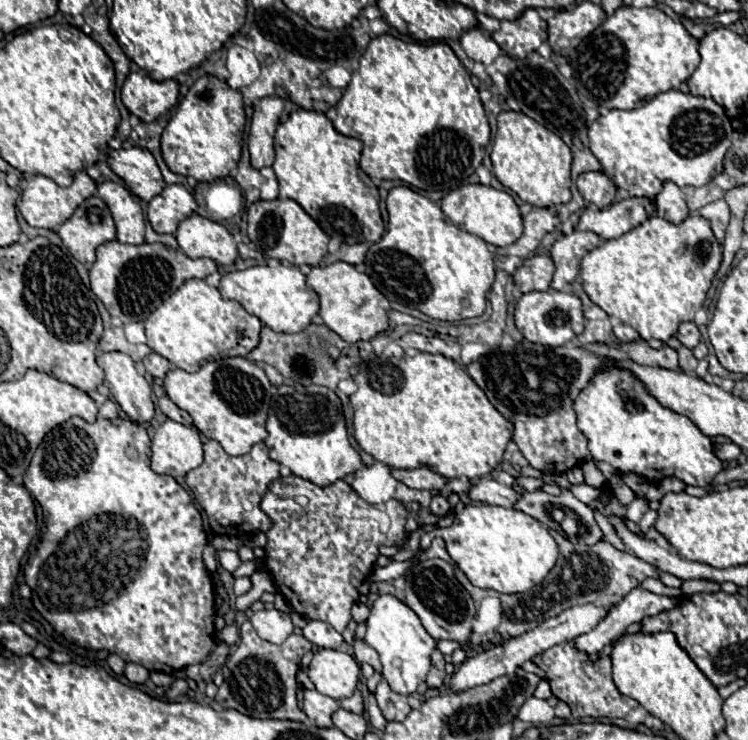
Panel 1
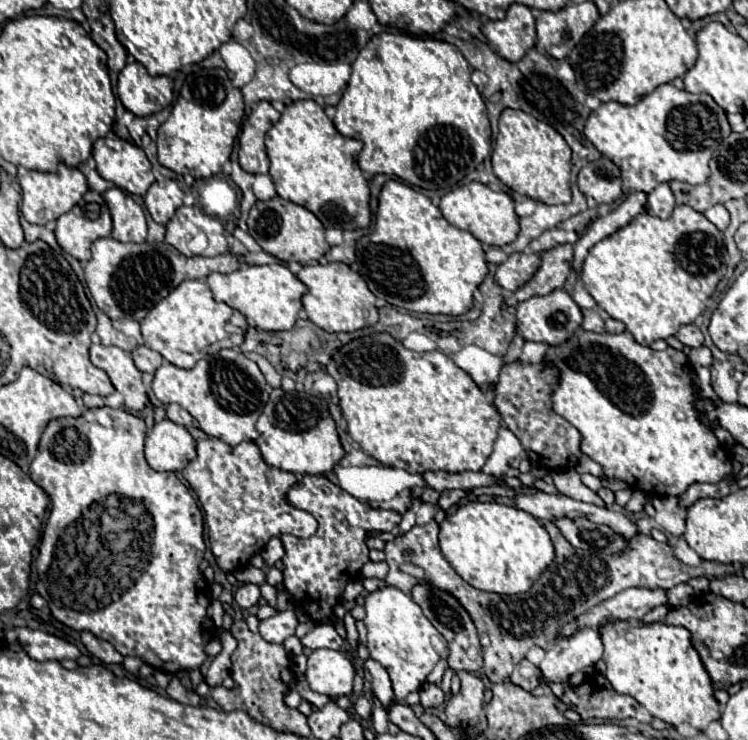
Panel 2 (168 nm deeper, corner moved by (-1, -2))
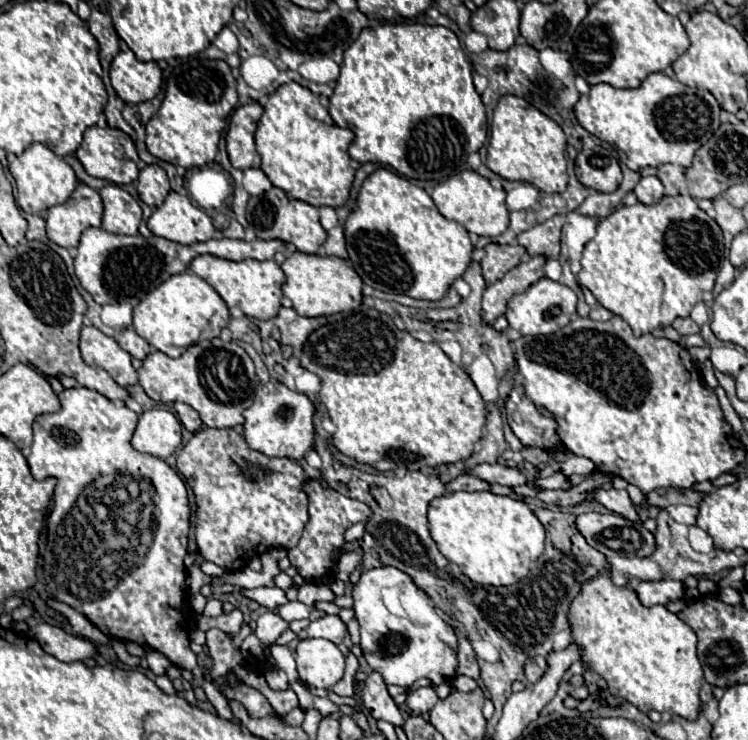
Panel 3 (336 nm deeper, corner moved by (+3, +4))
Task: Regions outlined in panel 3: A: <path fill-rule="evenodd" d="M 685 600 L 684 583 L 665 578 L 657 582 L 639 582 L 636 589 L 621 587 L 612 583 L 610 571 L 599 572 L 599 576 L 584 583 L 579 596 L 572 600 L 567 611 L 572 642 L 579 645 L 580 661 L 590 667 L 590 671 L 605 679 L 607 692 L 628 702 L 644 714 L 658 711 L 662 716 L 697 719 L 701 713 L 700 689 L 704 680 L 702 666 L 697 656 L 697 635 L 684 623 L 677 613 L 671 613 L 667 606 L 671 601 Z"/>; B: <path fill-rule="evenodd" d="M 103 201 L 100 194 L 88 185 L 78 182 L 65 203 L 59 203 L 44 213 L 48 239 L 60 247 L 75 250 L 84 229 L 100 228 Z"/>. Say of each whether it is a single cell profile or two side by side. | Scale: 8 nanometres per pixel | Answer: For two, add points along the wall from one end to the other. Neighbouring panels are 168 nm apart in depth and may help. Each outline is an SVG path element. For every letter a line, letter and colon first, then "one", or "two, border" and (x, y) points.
A: two, border (635, 589), (637, 597), (646, 606), (652, 604), (664, 604), (666, 606)
B: one

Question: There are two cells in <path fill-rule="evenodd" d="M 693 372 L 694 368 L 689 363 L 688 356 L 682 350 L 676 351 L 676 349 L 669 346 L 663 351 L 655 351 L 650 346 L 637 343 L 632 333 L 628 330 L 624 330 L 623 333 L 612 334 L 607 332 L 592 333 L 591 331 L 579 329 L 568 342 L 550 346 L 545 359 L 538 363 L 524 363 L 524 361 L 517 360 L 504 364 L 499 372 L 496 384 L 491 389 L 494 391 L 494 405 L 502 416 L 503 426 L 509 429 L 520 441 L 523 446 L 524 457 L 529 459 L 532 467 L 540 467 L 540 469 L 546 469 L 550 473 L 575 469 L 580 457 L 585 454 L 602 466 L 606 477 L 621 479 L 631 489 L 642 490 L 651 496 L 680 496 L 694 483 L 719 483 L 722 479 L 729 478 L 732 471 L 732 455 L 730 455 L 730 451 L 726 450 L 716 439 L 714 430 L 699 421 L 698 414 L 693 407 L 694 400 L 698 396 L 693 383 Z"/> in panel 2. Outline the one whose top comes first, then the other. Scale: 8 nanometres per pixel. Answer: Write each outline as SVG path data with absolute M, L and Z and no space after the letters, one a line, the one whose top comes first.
M579 329L575 336L571 340L568 340L568 342L550 346L544 360L555 363L556 367L560 368L558 388L552 393L554 411L556 411L557 415L564 417L566 421L572 423L573 427L576 427L581 436L582 453L597 461L602 466L606 477L621 479L629 485L629 488L636 491L642 490L651 496L663 497L667 495L680 496L690 486L694 485L694 483L719 483L722 479L731 476L732 455L730 455L730 451L726 450L718 439L716 439L714 430L704 425L702 421L699 421L698 414L693 407L694 400L698 396L695 384L693 383L694 368L689 363L688 356L682 350L676 351L676 349L669 346L663 351L655 351L650 346L637 343L632 333L628 330L624 330L623 333L612 334L607 332L592 333L591 331Z
M517 360L501 367L494 384L494 405L502 416L503 426L517 437L523 446L524 457L532 467L548 472L575 469L581 451L581 436L572 423L557 415L553 408L552 393L558 388L560 368L555 363L542 360L538 363L524 363Z

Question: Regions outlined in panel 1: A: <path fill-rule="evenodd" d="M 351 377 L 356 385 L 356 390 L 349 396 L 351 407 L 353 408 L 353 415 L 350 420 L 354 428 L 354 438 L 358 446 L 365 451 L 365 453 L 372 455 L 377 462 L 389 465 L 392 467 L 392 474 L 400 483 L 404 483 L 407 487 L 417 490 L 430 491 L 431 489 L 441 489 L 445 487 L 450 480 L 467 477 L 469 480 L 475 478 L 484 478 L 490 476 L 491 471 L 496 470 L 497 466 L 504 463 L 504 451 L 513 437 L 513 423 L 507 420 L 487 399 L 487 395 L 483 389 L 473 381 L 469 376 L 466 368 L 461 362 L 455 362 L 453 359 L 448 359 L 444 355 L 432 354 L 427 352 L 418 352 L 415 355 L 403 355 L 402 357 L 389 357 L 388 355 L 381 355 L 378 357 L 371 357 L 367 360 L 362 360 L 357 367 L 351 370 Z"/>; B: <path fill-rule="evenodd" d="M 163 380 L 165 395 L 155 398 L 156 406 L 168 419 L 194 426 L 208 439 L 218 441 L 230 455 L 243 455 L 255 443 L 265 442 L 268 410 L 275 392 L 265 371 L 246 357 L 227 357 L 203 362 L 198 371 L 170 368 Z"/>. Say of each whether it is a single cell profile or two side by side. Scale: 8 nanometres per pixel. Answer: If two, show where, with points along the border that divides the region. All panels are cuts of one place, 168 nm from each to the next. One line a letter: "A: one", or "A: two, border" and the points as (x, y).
A: two, border (392, 468), (412, 469), (418, 465), (424, 465), (442, 474), (449, 480)
B: two, border (165, 394), (191, 417), (193, 425)

